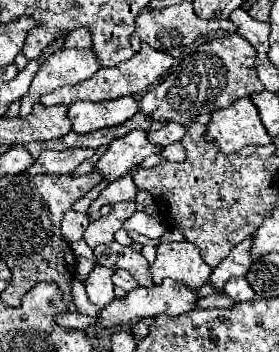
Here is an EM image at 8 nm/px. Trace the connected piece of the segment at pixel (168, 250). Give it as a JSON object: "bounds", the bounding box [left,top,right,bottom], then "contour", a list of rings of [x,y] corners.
{"bounds":[151,241,213,289],"contour":[[[187,241],[157,245],[157,259],[151,265],[155,283],[171,277],[189,289],[203,287],[209,281],[211,271],[213,269],[207,267],[201,259],[199,249]]]}

